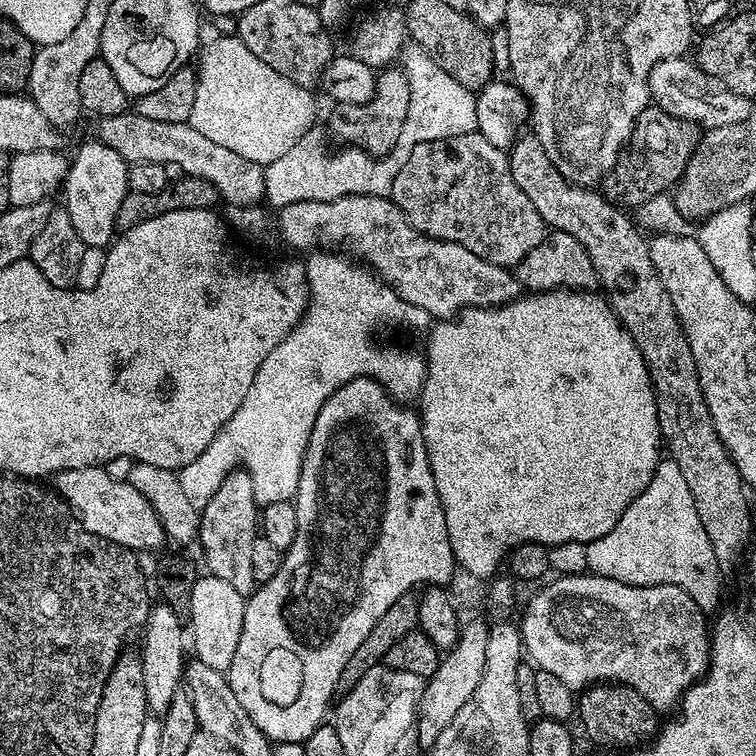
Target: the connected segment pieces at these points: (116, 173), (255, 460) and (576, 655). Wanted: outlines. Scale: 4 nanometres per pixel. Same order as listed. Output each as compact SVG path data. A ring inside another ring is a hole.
M98 138L86 141L77 150L76 157L71 157L62 185L62 208L70 214L70 222L74 222L74 230L78 230L78 238L82 238L85 248L107 249L117 235L118 210L130 191L128 166L128 161L118 154L118 150L110 150L110 146Z
M316 250L304 264L304 273L308 276L308 309L294 330L266 354L262 366L254 374L254 382L250 382L250 390L246 390L246 398L234 416L223 424L218 434L190 462L179 469L178 475L186 497L196 509L203 510L206 502L224 481L229 472L243 469L248 473L254 488L257 505L265 506L283 500L291 501L298 490L298 478L302 458L306 454L306 442L310 438L310 430L314 430L314 418L318 418L318 410L346 382L359 376L371 376L379 382L393 400L404 404L415 401L424 388L424 379L418 370L416 356L412 352L375 352L368 341L368 335L382 322L402 322L414 324L424 314L422 306L408 304L391 286L385 284L371 268L352 258L345 258L332 250Z
M591 574L582 576L557 575L552 579L556 580L550 581L545 588L538 589L529 598L528 605L524 608L524 617L518 620L523 651L526 653L527 659L539 671L562 678L562 682L566 682L566 686L570 686L573 690L583 690L597 682L625 684L634 690L638 690L638 694L642 694L642 698L646 698L646 702L650 702L650 706L660 714L664 714L667 708L675 709L691 684L695 684L707 672L710 655L710 624L709 621L708 624L704 621L707 620L705 613L701 612L699 606L694 602L694 598L686 590L682 590L673 584L630 586L622 582L614 582L614 578L602 578L601 576L593 576Z

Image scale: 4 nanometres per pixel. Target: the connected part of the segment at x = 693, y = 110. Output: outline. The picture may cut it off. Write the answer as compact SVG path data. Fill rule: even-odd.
M675 56L658 62L658 66L650 70L648 85L655 107L667 116L675 116L677 120L691 120L705 129L732 126L734 122L745 120L754 111L753 101L749 97L730 90L726 82L706 74L706 70L688 58Z

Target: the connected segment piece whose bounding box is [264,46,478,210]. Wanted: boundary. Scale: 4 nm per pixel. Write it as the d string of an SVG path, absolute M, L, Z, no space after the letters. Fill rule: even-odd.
M415 46L405 47L402 67L410 82L410 110L406 110L402 134L398 134L398 142L391 152L383 158L370 159L363 148L349 146L342 152L330 155L326 150L328 138L325 132L319 126L313 126L289 152L265 165L265 201L279 210L293 202L307 200L333 200L354 194L388 196L394 186L394 178L398 178L398 170L406 166L406 158L410 158L410 150L414 150L414 146L476 131L478 114L473 89L463 88L454 78L450 78L450 74L446 74L446 70L442 70L438 62L434 62L434 58Z

